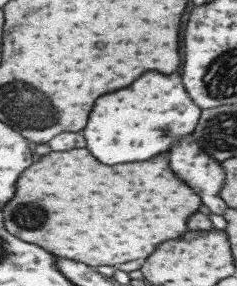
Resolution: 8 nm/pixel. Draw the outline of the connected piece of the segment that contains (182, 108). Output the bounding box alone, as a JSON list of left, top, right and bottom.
[83,72,200,166]

